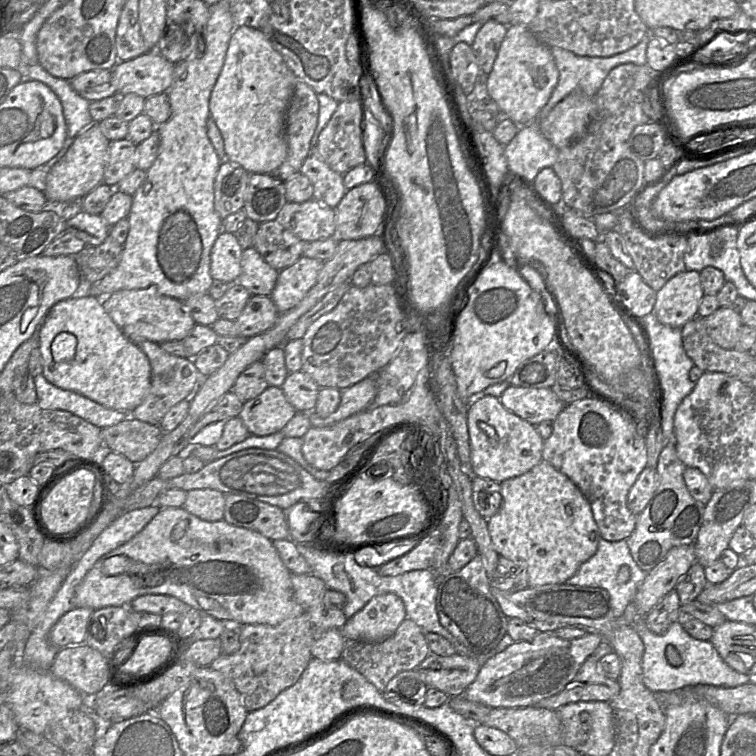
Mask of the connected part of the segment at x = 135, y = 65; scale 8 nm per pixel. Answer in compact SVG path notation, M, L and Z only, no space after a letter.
M157 50L131 60L118 61L111 70L117 94L133 93L148 98L165 92L172 83L174 65Z

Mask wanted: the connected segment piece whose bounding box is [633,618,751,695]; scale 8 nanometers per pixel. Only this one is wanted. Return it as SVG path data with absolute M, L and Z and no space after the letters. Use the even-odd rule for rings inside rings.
M643 618L637 620L633 627L644 645L641 663L642 682L655 695L669 694L697 685L734 688L751 681L750 676L739 673L727 665L709 640L703 641L692 638L679 622L674 622L662 634L655 634L650 631L644 624ZM667 646L673 646L676 649L682 660L681 665L672 667L668 664L665 653Z

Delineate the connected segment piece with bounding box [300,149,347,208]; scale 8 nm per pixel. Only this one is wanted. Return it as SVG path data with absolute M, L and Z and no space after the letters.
M312 149L304 160L300 173L312 183L314 190L312 199L331 208L339 204L347 191L343 184L344 174L332 170L315 152L312 152Z

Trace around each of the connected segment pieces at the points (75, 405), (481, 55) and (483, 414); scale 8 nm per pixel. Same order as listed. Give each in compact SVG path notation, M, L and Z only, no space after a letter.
M40 374L34 377L37 404L41 409L63 410L103 429L116 425L128 417L128 413L107 408L77 392L61 389Z
M487 21L482 24L477 32L473 43L472 51L477 60L477 64L484 74L489 74L492 70L500 45L505 38L508 26Z
M485 395L475 403L468 403L467 425L471 451L471 467L474 476L491 479L501 483L504 480L528 472L542 461L544 440L537 432L536 426L506 409L499 398Z

